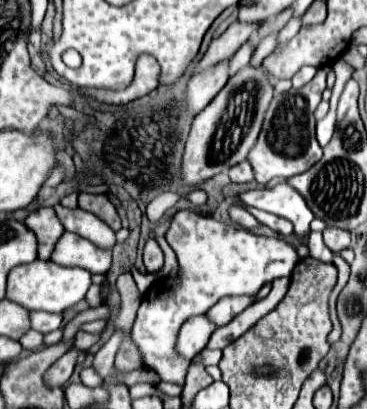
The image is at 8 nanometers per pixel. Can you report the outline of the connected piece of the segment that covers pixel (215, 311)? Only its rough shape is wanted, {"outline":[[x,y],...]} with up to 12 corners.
{"outline":[[224,297],[208,317],[220,327],[232,321],[256,297]]}

